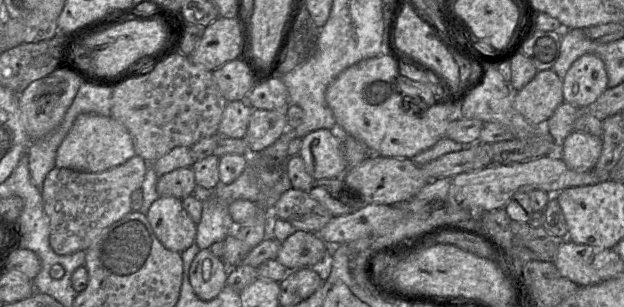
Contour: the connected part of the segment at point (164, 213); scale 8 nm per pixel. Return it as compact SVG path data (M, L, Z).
M159 197L152 203L147 219L158 240L168 250L182 253L195 242L197 224L179 198Z

